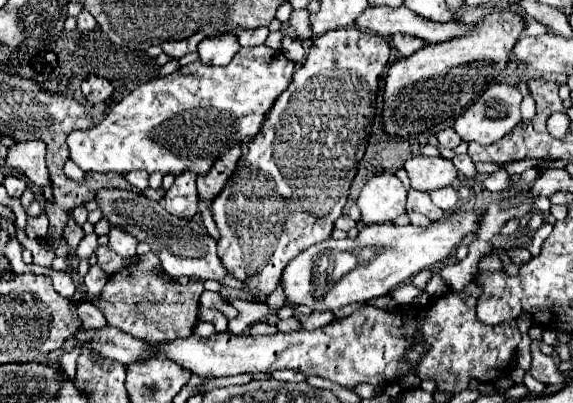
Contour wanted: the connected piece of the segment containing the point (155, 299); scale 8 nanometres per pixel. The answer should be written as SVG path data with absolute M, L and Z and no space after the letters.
M138 255L134 265L126 265L124 269L112 273L100 295L92 299L92 303L102 309L108 325L114 325L150 345L172 341L176 337L190 337L198 323L198 305L204 291L200 281L178 285L168 275L158 277L154 271L160 267L158 255Z

